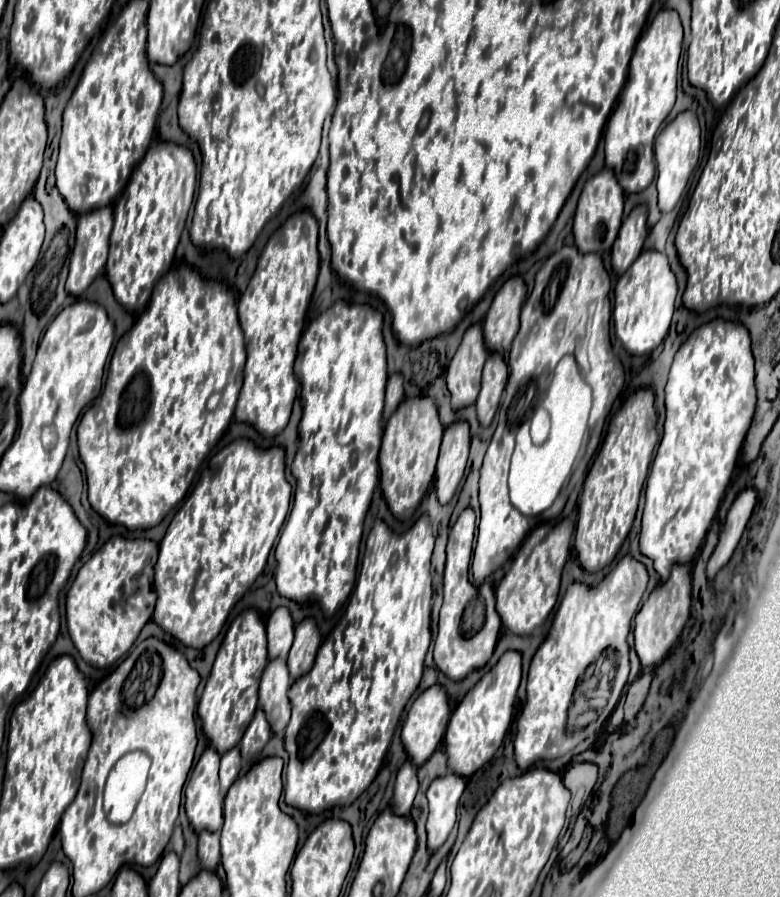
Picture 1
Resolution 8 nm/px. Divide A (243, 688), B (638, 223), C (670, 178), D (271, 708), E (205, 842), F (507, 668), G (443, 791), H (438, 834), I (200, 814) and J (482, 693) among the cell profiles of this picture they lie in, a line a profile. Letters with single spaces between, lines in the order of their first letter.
A
B
C
D
E
F J
G H
I

